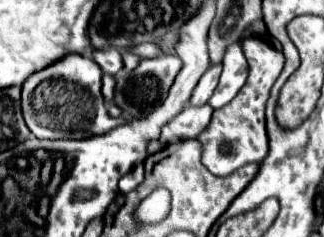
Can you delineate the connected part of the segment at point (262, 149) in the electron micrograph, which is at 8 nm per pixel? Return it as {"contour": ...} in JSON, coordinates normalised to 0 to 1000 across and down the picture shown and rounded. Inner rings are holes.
{"contour":[[[775,156],[750,181],[756,241],[769,257],[769,325],[738,401],[694,451],[664,460],[657,502],[645,536],[608,578],[627,595],[627,696],[657,738],[707,738],[750,705],[756,688],[806,688],[830,637],[824,620],[824,553],[818,553],[818,426],[830,409],[830,384],[843,350],[855,342],[867,291],[873,291],[873,224],[849,215],[818,165]],[[701,612],[701,637],[682,637],[682,620]]]}

